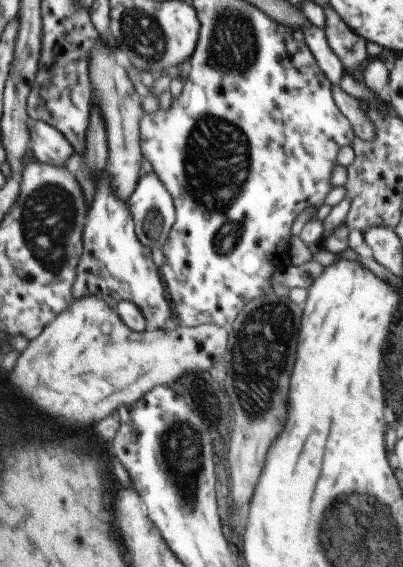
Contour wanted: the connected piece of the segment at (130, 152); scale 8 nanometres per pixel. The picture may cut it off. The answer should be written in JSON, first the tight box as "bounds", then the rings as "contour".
{"bounds":[93,44,145,203],"contour":[[[97,44],[93,50],[93,88],[97,92],[97,102],[103,110],[103,118],[107,124],[106,132],[109,146],[109,177],[112,177],[112,186],[116,196],[126,203],[135,191],[139,180],[139,171],[142,163],[140,150],[139,124],[141,116],[145,113],[142,109],[142,100],[132,82],[127,78],[123,66],[115,62],[114,50]]]}

